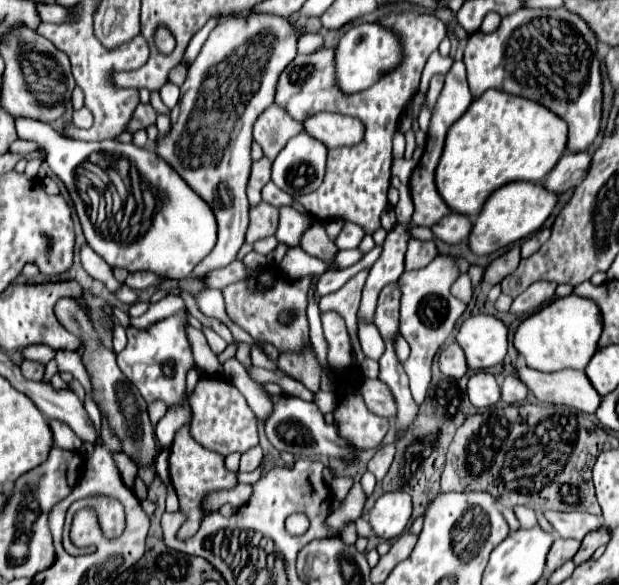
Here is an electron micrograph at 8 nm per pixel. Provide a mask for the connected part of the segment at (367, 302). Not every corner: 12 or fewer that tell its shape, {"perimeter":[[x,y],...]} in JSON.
{"perimeter":[[409,231],[387,233],[369,271],[359,317],[373,321],[379,291],[403,273]]}

